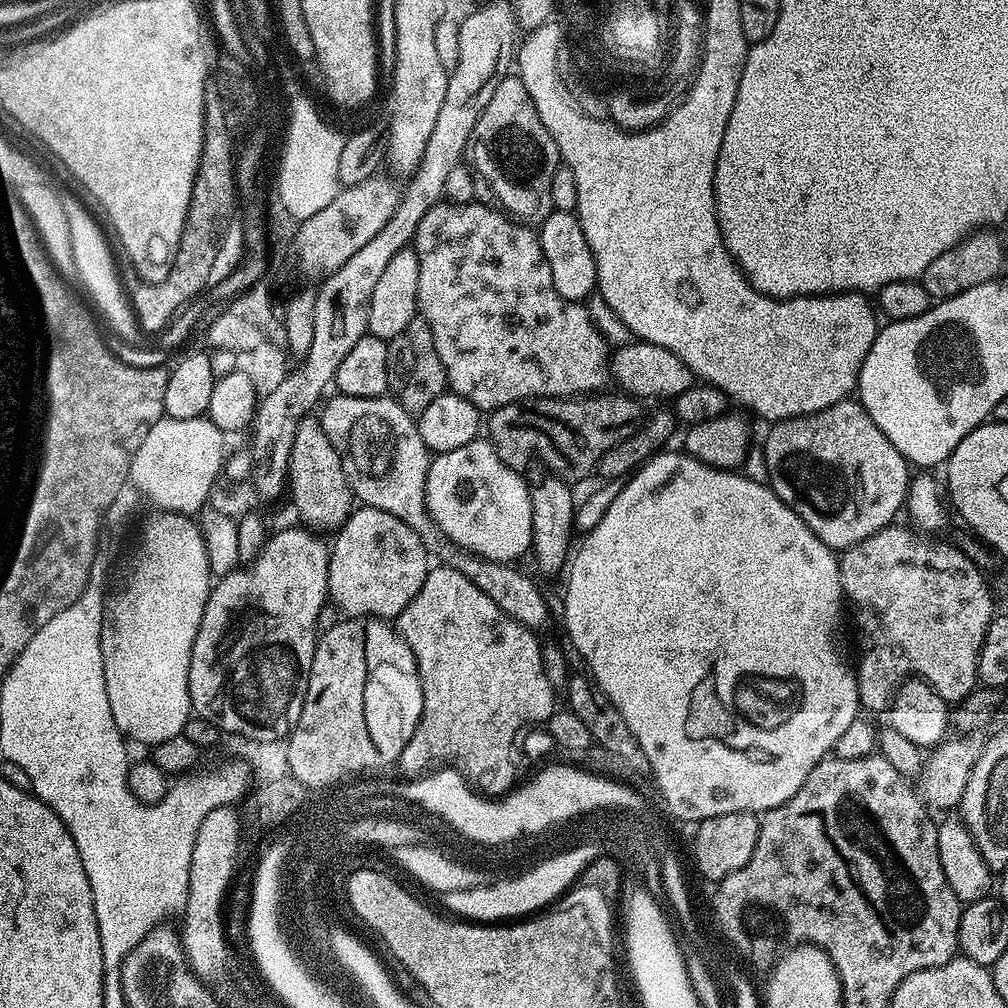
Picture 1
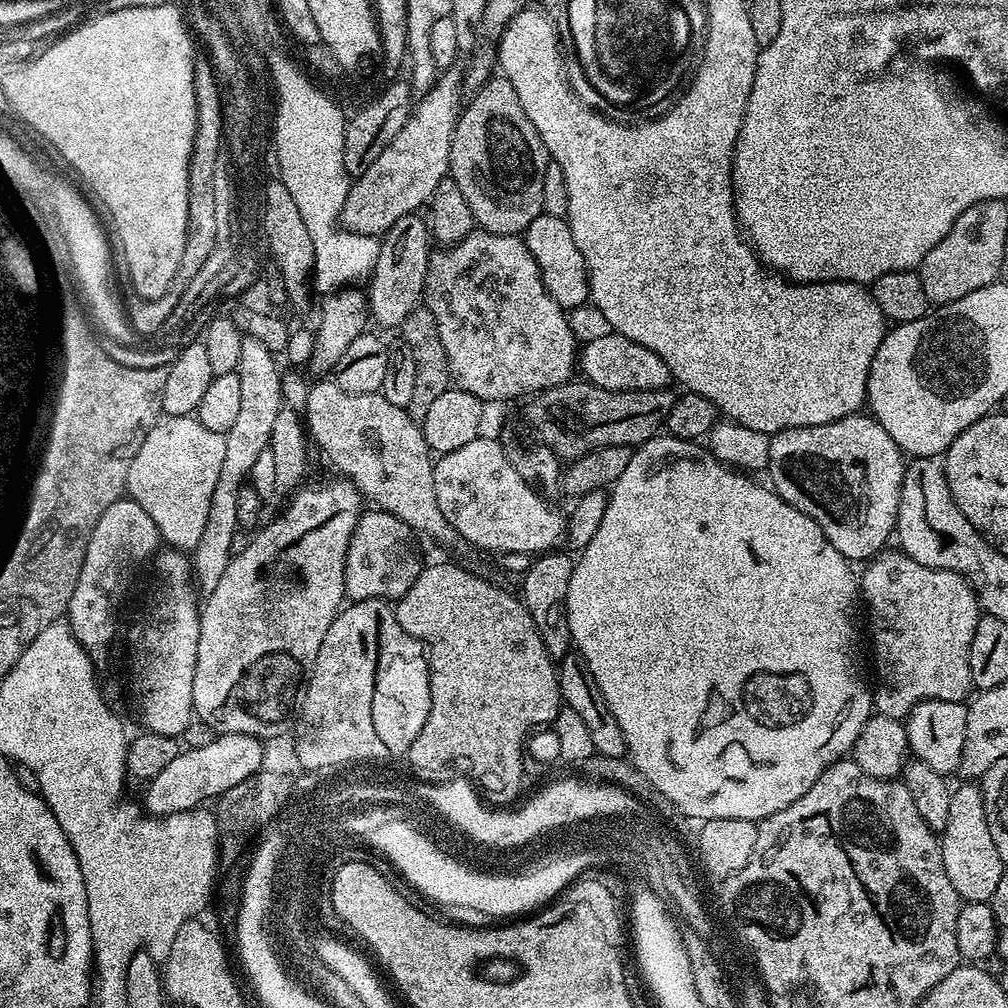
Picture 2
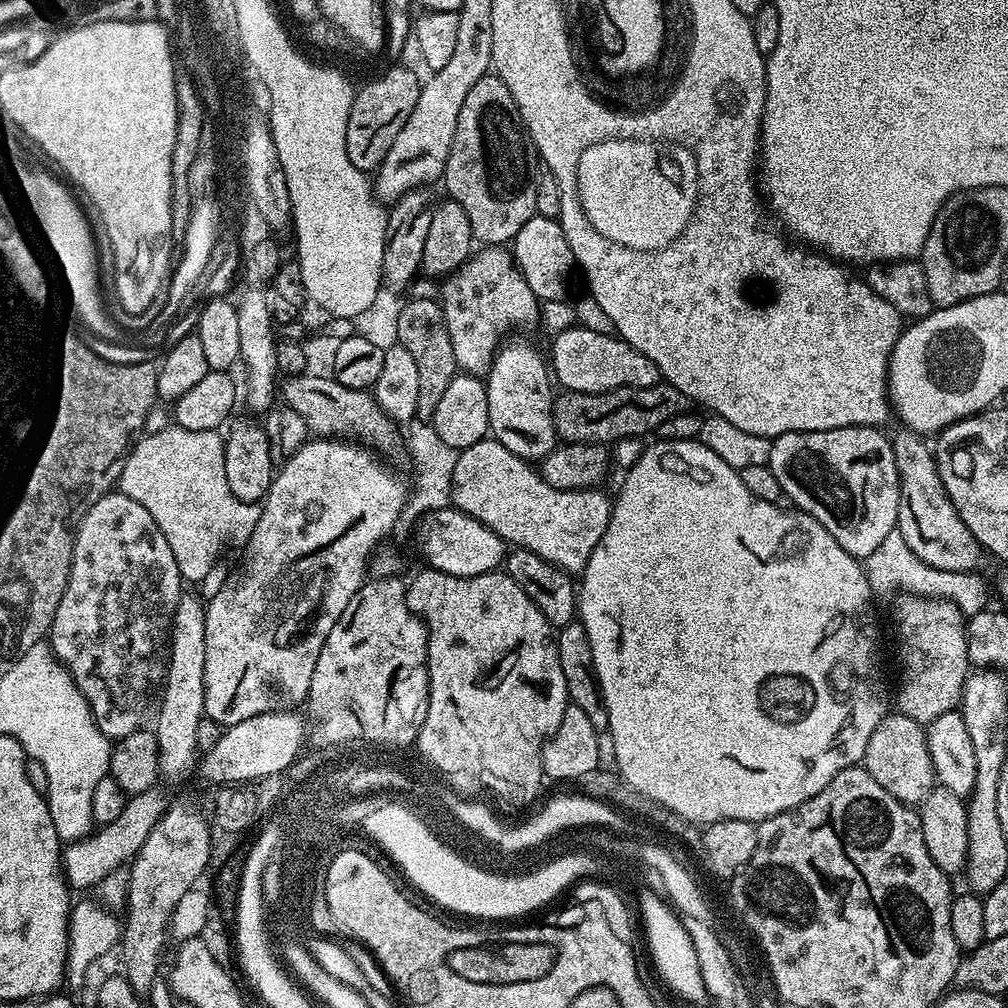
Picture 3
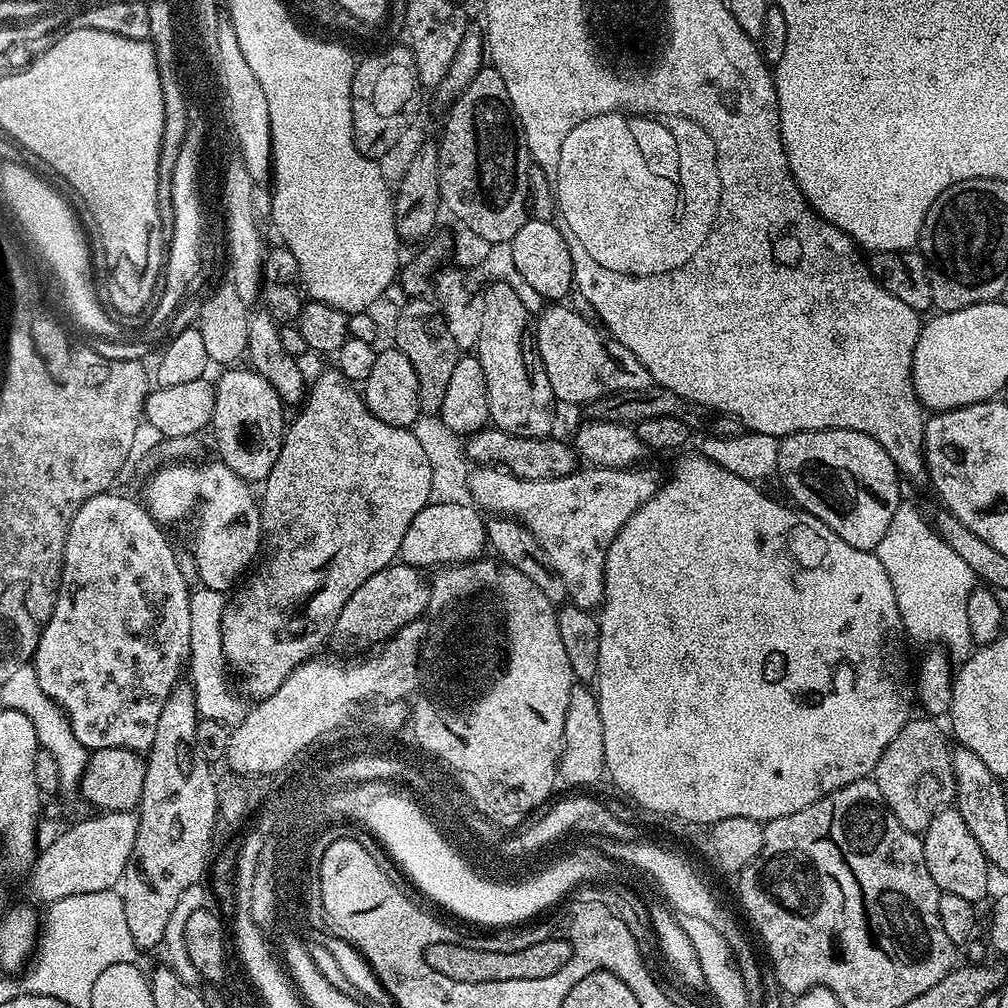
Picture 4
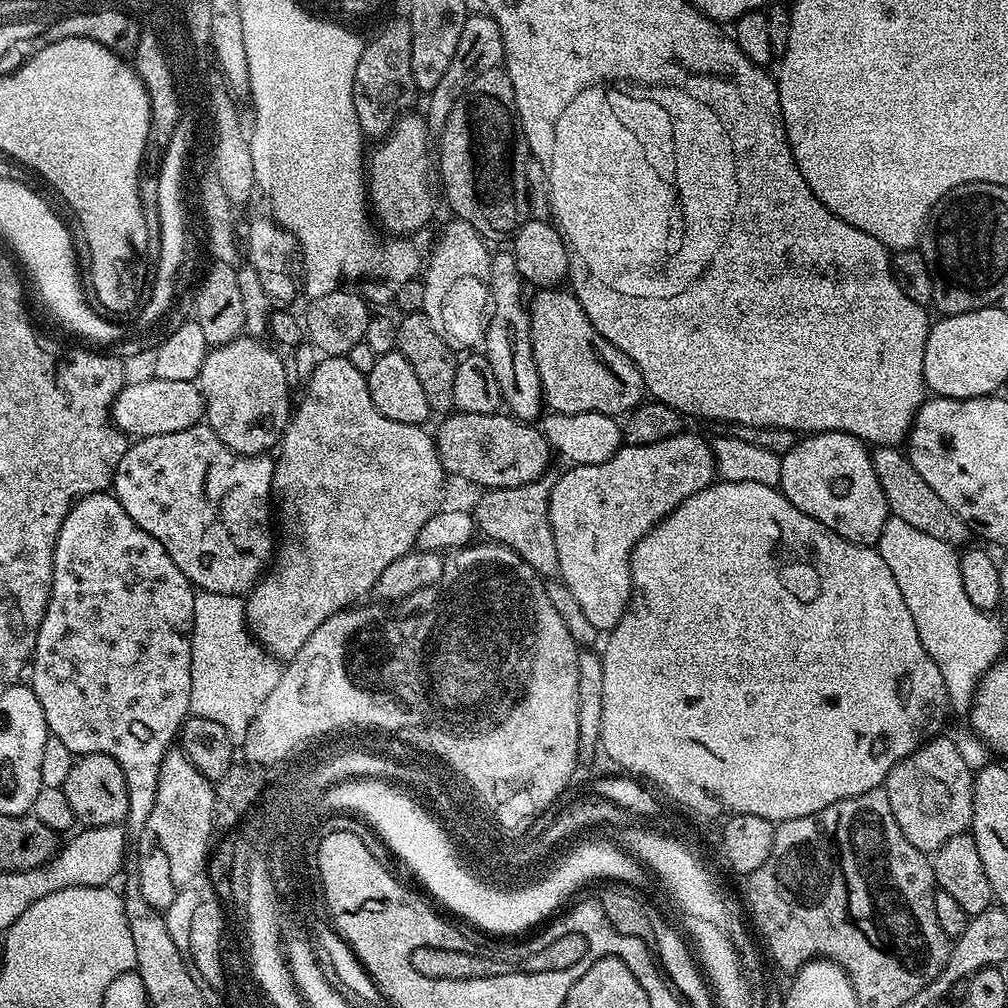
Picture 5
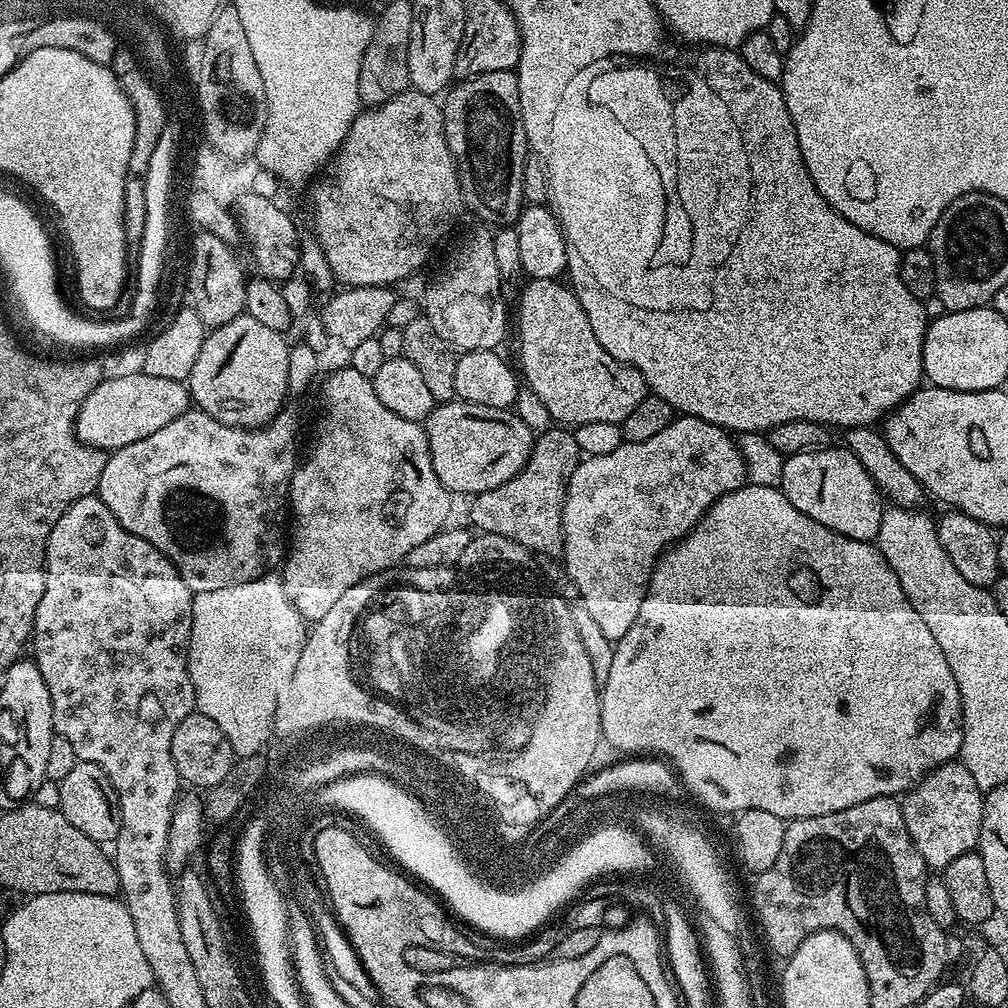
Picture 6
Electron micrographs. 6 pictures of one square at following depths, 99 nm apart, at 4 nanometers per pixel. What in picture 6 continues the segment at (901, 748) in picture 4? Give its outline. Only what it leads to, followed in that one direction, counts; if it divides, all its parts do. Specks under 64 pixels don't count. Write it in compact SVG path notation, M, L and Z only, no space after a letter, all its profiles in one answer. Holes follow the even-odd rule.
M959 760L944 763L905 793L901 801L903 822L928 867L942 870L979 845L984 797L985 793Z

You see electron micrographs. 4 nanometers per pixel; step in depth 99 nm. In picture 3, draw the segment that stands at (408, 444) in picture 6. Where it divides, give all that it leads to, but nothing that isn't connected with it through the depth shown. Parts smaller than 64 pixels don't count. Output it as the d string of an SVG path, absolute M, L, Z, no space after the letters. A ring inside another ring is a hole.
M309 438L305 441L304 445L301 446L296 452L292 453L285 459L285 464L279 465L278 471L273 475L272 485L268 491L268 495L264 497L262 501L263 508L261 510L261 518L258 520L257 526L254 528L254 532L249 538L249 543L243 549L244 557L240 560L240 565L237 566L236 572L229 571L224 577L224 585L222 590L218 590L218 594L214 594L206 604L204 609L204 617L206 618L206 666L204 667L204 714L205 717L214 722L218 722L222 726L230 724L237 724L238 722L246 722L246 718L254 718L255 716L261 716L267 712L282 712L285 711L292 704L303 705L308 697L308 691L310 690L310 678L314 678L314 666L318 662L318 654L322 654L322 646L326 642L326 634L330 634L330 630L334 630L334 622L338 622L338 618L342 618L342 610L346 610L347 604L350 603L350 598L354 598L354 594L364 585L366 579L366 569L369 567L370 561L377 551L380 539L385 535L386 537L391 533L392 527L398 522L398 516L404 509L405 504L408 500L409 485L404 485L404 480L396 472L391 472L390 469L384 468L384 464L379 460L377 453L373 451L371 447L361 446L356 442L349 442L344 438Z

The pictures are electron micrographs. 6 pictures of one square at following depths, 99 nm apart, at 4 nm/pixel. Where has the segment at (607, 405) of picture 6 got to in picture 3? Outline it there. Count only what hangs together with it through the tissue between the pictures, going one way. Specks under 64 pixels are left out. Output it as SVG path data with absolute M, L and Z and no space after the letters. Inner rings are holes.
M577 326L555 333L551 340L550 368L555 383L559 387L561 384L561 389L569 392L609 392L615 388L649 388L661 383L658 366L615 334L607 336L604 332Z

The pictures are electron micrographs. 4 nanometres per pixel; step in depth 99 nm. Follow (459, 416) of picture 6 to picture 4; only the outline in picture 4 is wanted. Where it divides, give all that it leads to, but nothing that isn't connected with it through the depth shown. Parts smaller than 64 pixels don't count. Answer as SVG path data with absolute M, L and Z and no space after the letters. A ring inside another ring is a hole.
M485 426L467 437L466 455L469 461L477 465L495 464L505 468L507 472L513 472L518 478L527 480L562 478L577 471L578 455L571 443L563 444L562 441L556 439L518 438L514 434L506 434L497 428Z

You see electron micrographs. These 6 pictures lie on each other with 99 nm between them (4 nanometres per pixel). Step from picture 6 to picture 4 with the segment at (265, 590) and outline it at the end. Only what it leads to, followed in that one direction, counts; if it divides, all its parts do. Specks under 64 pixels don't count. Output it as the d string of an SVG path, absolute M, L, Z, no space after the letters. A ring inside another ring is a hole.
M200 586L193 591L190 598L190 654L186 670L188 674L192 674L190 683L194 690L197 713L205 720L235 726L244 720L246 703L244 704L245 697L228 685L230 665L224 657L220 637L220 616L224 612L225 603L225 593L218 590Z

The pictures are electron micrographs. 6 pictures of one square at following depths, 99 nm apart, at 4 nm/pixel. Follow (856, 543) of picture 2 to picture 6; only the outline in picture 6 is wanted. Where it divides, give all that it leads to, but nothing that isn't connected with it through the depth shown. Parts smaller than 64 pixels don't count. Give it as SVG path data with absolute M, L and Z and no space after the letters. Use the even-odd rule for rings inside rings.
M847 446L813 448L811 452L787 457L779 489L802 514L846 538L872 542L878 534L878 526L882 526L886 504L880 489Z

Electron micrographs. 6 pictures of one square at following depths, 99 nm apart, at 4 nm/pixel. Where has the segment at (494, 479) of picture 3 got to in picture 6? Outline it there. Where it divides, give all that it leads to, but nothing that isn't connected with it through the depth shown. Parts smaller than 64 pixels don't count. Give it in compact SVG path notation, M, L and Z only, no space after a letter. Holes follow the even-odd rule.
M683 414L673 418L670 426L666 426L666 430L661 430L659 434L654 434L654 438L646 438L646 442L634 442L633 444L623 442L618 445L616 450L611 450L608 454L581 459L580 463L576 465L574 474L568 479L568 487L564 494L562 563L564 563L565 570L568 571L569 578L572 579L573 586L576 587L577 594L580 595L579 603L590 614L590 618L594 618L594 623L602 630L602 634L606 634L606 638L610 638L614 642L618 641L626 634L626 630L630 630L630 626L634 626L634 622L638 618L638 610L642 610L642 602L648 593L648 581L652 579L652 570L656 567L660 557L664 555L669 546L691 532L694 525L708 513L710 506L714 506L714 502L718 502L718 498L744 487L747 475L748 471L744 465L740 447L736 445L735 439L727 428L720 428L717 424L711 424L702 418Z

